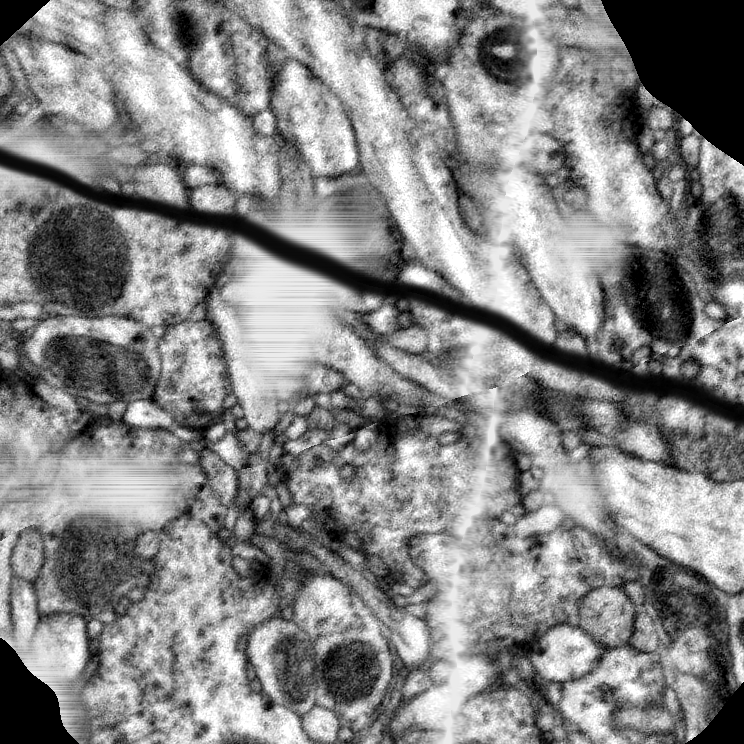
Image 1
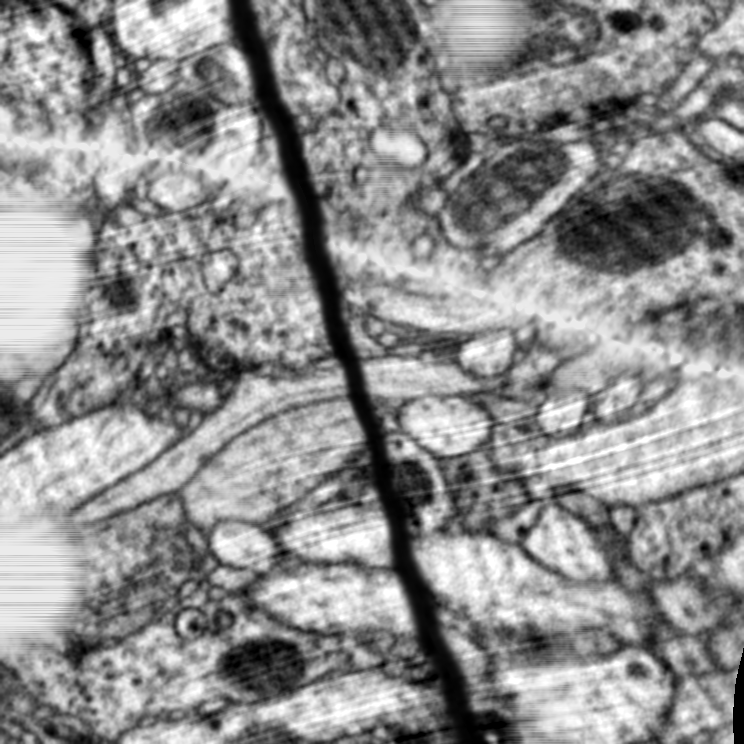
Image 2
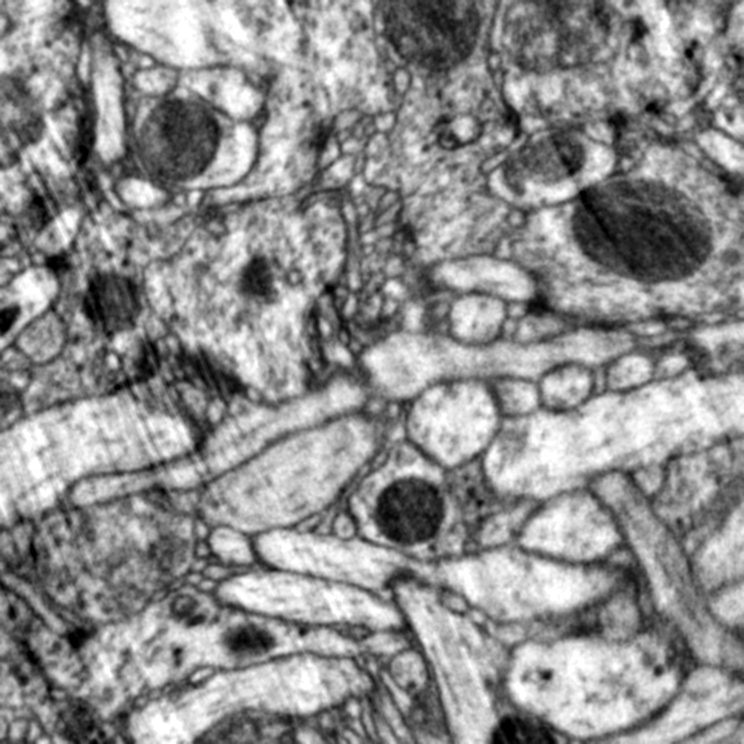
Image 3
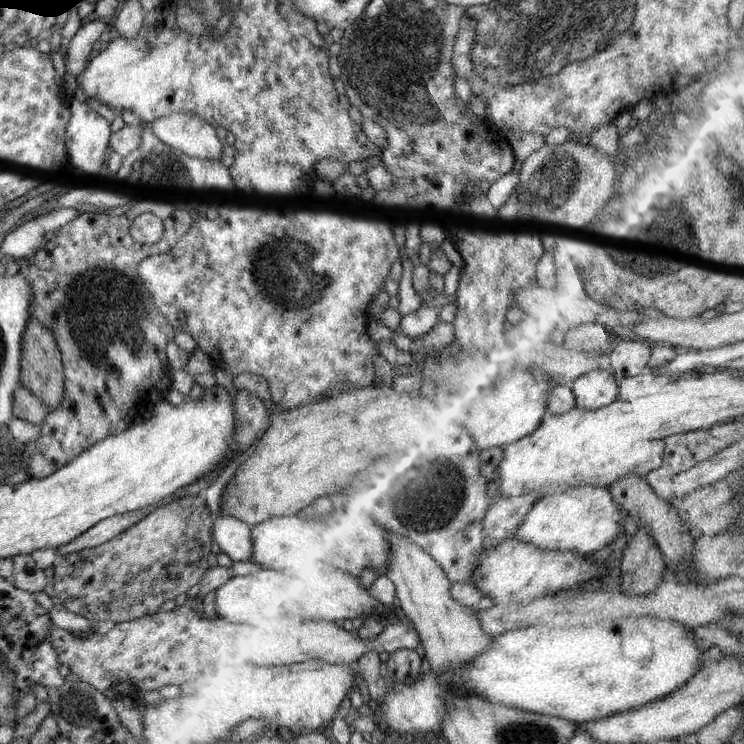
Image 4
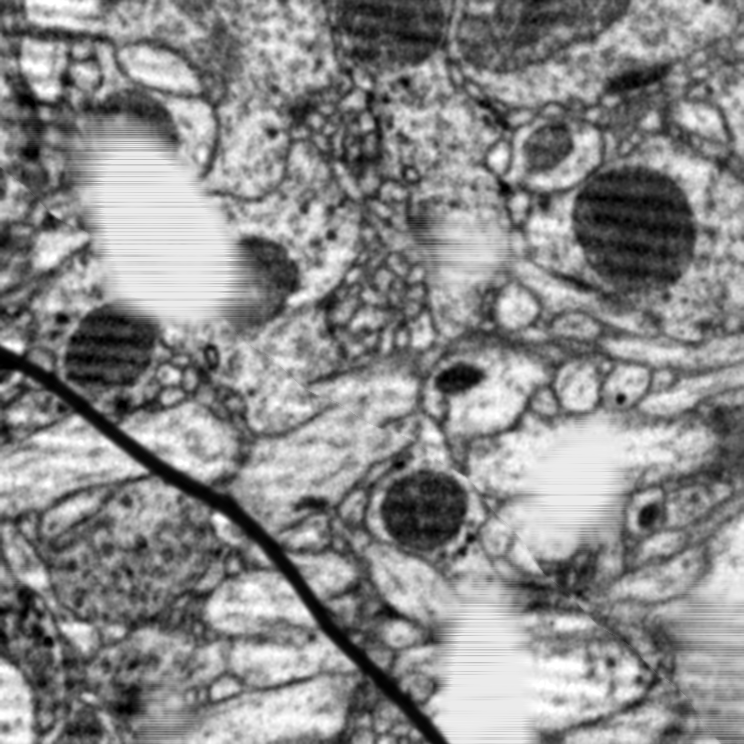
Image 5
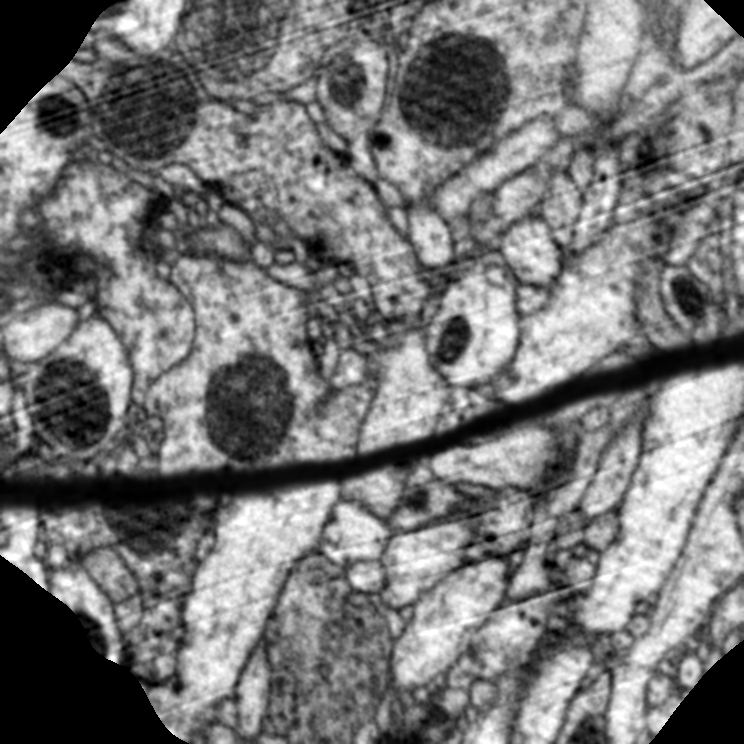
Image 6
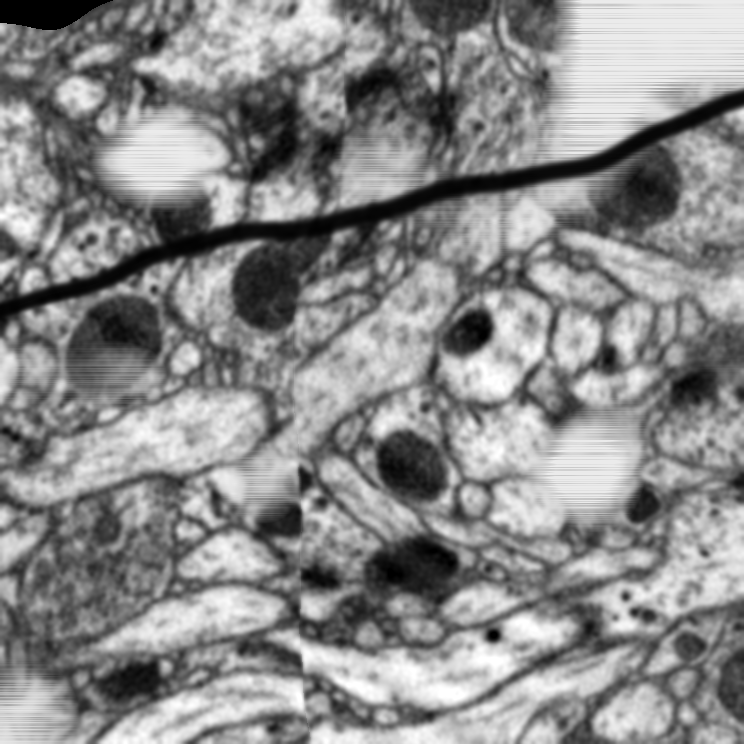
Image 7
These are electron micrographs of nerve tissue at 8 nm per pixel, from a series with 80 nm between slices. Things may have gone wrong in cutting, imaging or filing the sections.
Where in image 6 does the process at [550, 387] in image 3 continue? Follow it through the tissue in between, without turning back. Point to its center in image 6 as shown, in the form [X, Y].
[530, 253]

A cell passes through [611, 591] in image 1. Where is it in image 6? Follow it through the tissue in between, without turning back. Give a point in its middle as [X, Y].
[112, 575]

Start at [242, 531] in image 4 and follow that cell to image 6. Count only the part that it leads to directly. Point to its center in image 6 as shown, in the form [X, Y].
[368, 577]

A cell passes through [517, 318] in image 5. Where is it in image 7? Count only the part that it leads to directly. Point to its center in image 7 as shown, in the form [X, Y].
[525, 222]

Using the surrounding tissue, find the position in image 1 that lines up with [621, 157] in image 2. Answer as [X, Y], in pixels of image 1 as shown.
[23, 312]

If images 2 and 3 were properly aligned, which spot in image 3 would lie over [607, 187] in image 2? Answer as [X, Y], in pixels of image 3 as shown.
[621, 190]

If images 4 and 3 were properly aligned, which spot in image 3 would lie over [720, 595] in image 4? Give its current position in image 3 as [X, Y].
[697, 615]

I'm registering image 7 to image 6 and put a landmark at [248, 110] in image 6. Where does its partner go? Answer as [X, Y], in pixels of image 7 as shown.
[512, 63]

